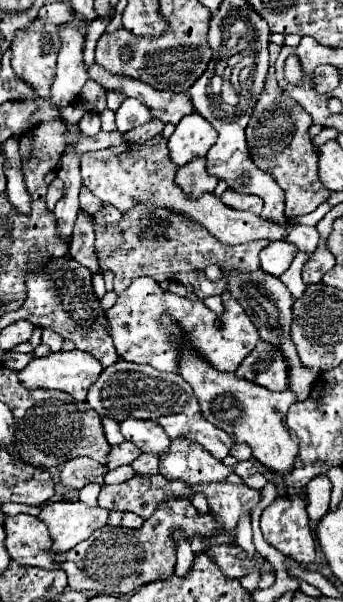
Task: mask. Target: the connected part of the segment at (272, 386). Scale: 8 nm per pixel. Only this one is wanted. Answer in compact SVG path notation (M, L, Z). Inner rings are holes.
M260 341L258 347L236 369L240 379L252 381L270 391L288 389L288 367L276 347Z

